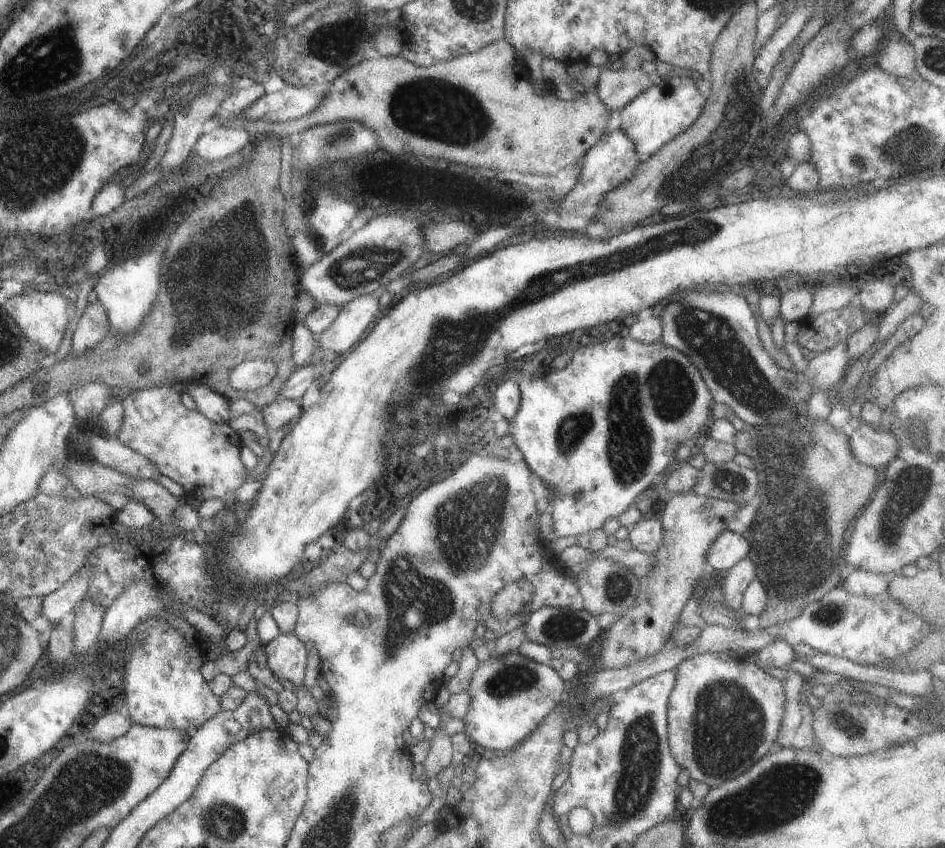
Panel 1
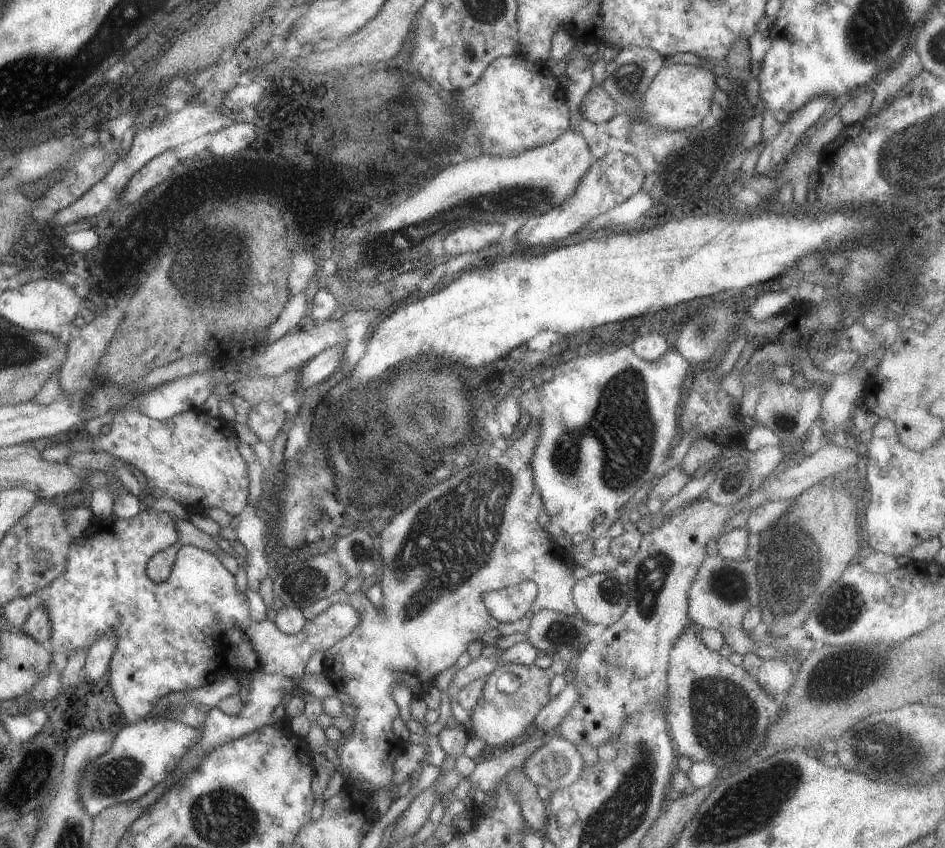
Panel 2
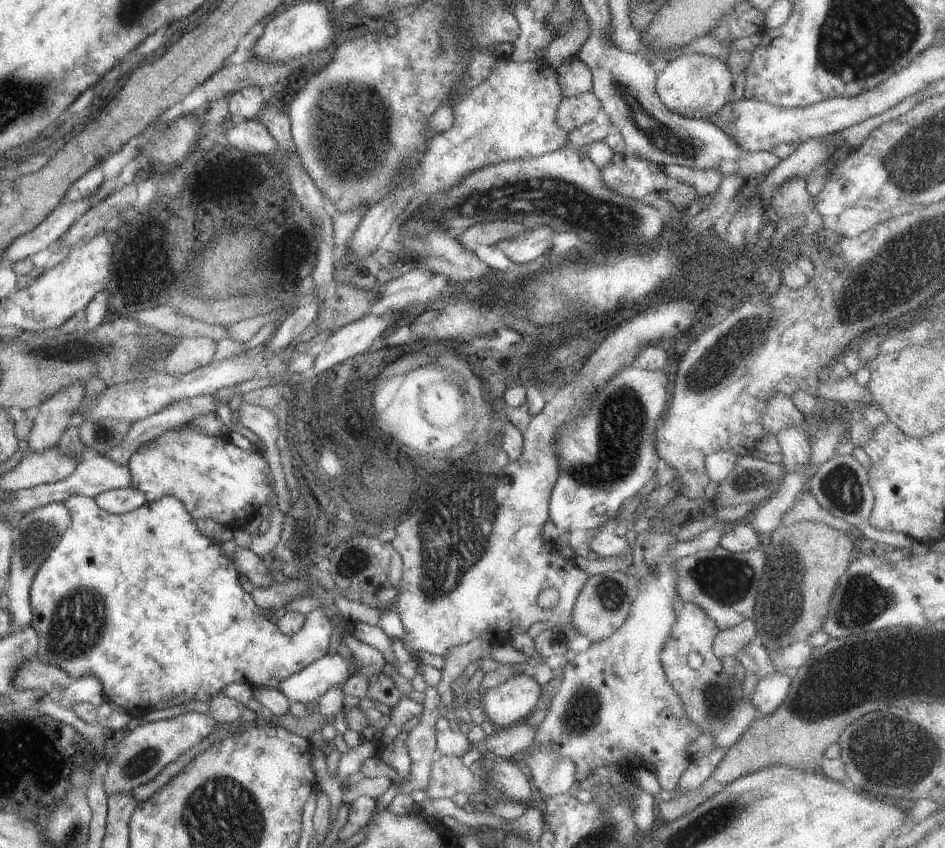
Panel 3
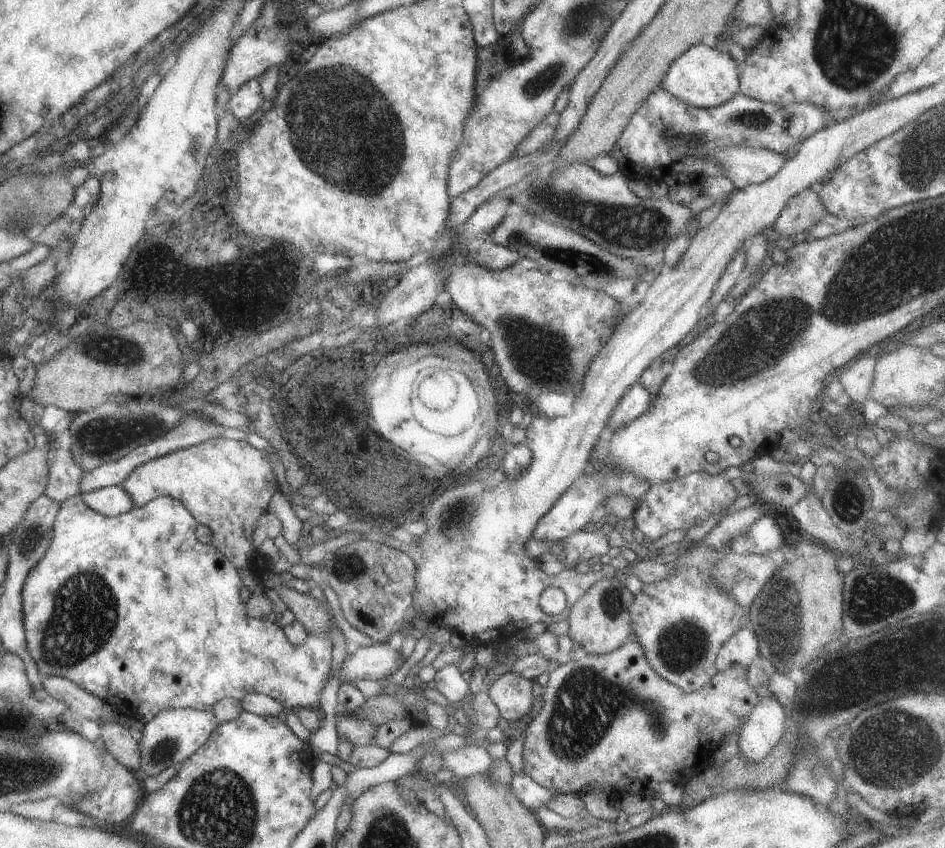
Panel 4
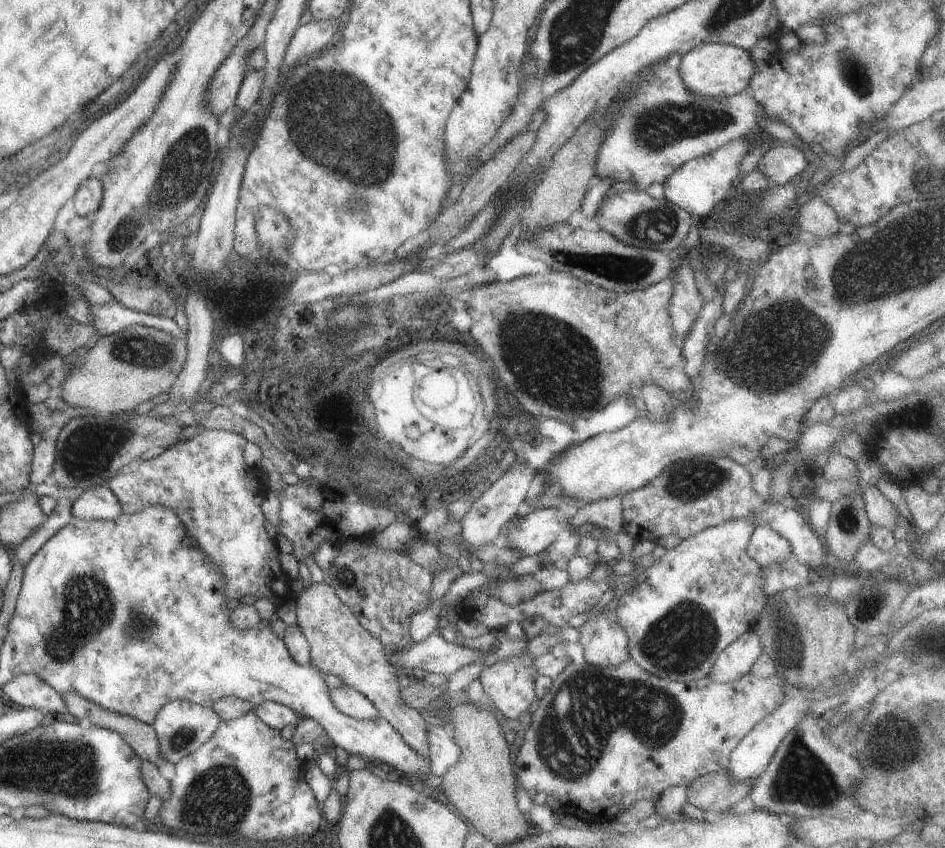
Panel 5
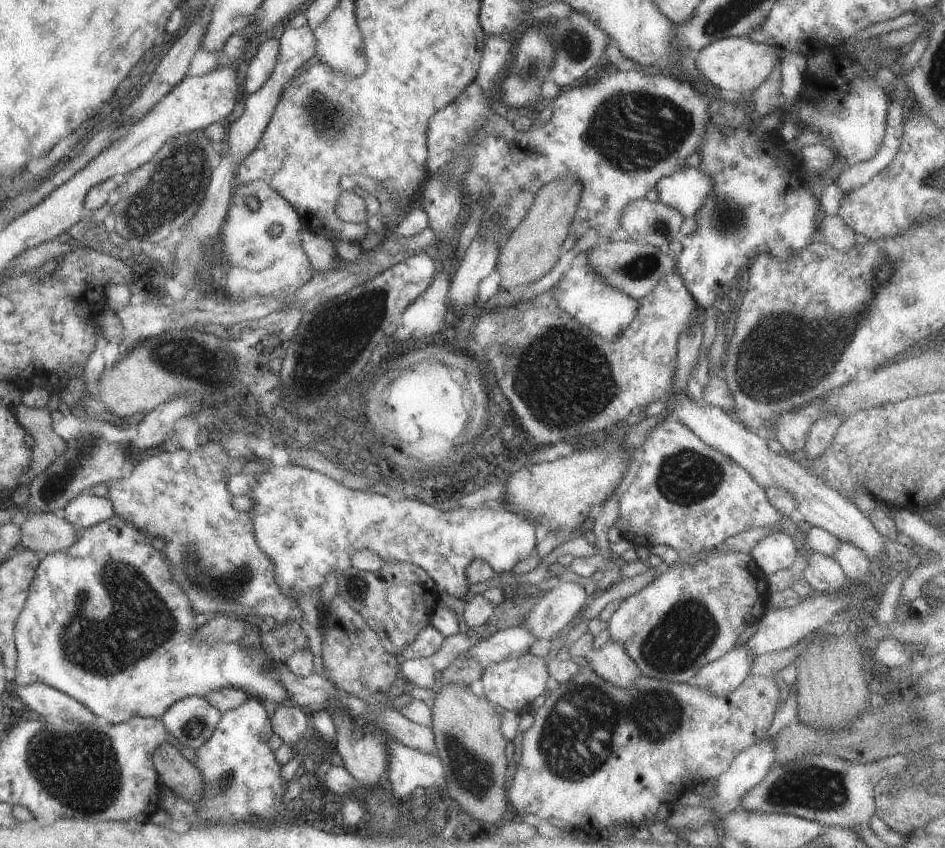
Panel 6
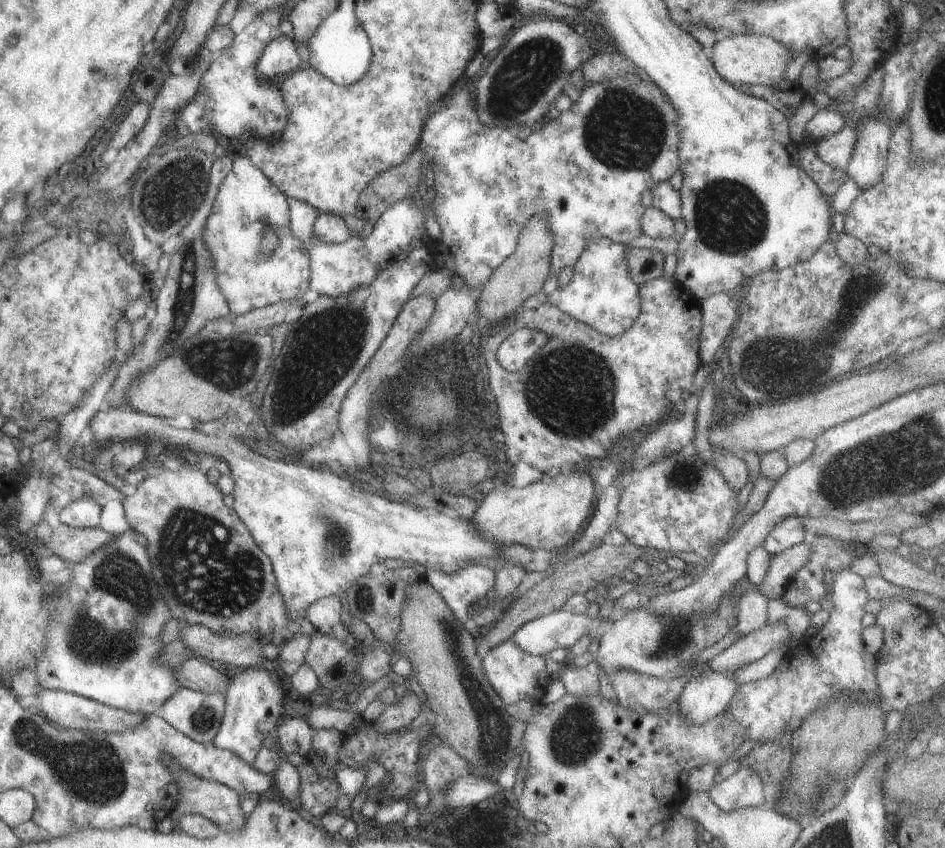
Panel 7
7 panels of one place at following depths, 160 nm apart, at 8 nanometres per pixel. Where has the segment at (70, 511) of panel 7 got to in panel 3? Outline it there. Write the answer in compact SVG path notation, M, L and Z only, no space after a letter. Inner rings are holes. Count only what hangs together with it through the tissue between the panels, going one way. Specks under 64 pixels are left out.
M131 485L100 492L92 499L101 510L113 514L135 510L142 504L145 504L146 501L144 494Z

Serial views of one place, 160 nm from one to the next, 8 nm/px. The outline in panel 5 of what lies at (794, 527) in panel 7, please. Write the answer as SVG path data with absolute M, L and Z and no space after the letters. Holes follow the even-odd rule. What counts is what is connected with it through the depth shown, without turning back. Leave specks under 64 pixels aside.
M767 525L756 526L745 547L749 558L761 567L782 563L791 556L791 551L787 539Z

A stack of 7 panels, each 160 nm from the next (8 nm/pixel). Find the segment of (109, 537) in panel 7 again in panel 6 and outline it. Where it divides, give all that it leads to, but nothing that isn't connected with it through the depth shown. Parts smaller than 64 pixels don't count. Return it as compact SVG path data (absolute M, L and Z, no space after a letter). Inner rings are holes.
M29 513L20 526L19 549L34 552L41 559L46 554L69 548L78 539L78 530L65 519L53 515Z

